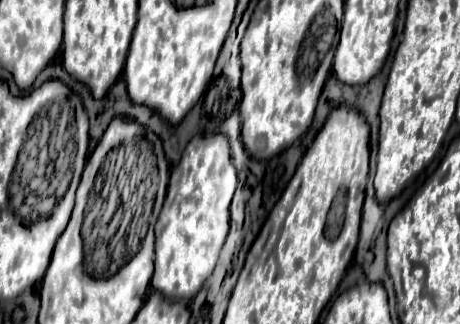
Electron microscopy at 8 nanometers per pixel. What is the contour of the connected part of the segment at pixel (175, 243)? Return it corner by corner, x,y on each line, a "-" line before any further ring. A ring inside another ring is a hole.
223,133
195,135
187,143
181,161
171,171
167,197
161,215
155,223
155,273
151,279
155,291
165,295
167,299
193,299
197,295
203,281
213,273
219,251
225,243
229,231
229,205
235,187
237,187
237,171
233,167
229,139

